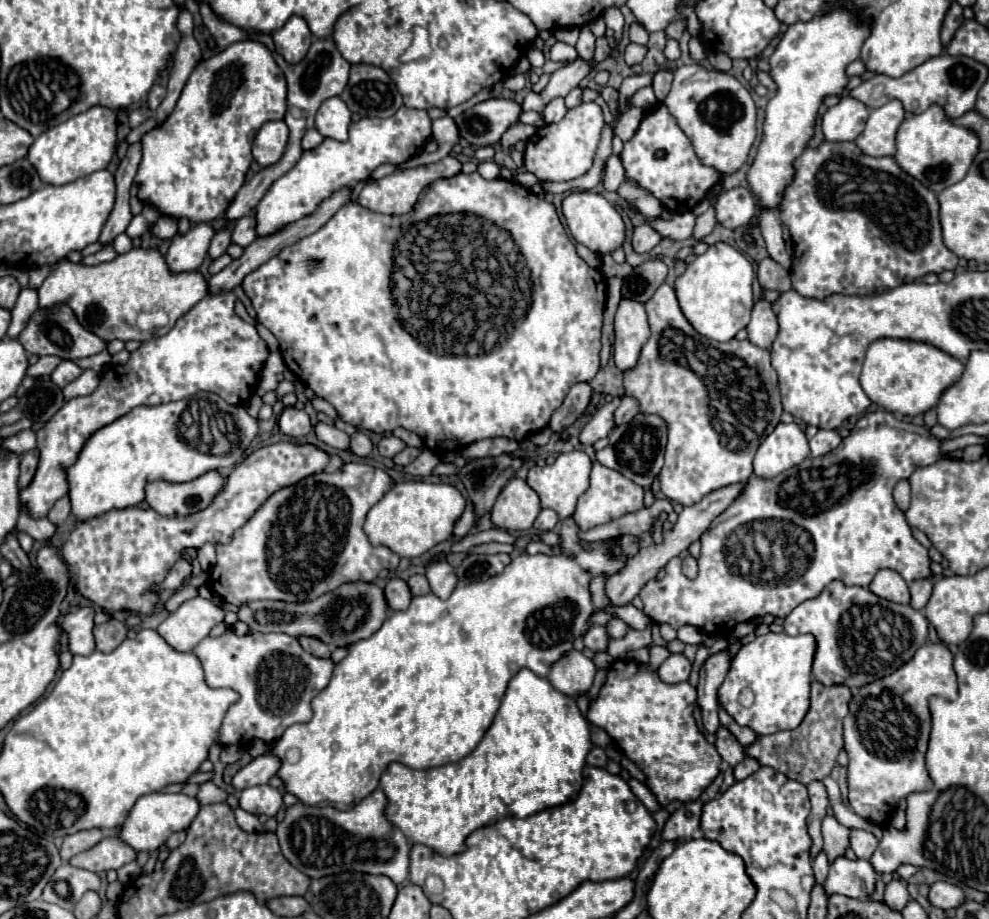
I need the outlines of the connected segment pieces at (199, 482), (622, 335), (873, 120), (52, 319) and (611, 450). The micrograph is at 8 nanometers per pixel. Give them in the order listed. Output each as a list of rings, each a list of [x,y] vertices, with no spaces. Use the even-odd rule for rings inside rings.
[[[207,471],[205,475],[189,481],[189,483],[149,483],[145,487],[145,501],[161,515],[177,517],[177,515],[191,515],[207,507],[207,503],[217,495],[223,487],[225,479],[219,471]]]
[[[621,299],[615,313],[615,345],[613,359],[621,371],[635,367],[637,355],[649,339],[649,323],[645,305],[635,299]]]
[[[889,101],[871,111],[863,133],[855,139],[857,147],[871,157],[895,155],[895,131],[905,119],[901,101]]]
[[[65,305],[53,307],[53,309],[37,309],[33,319],[21,331],[19,341],[29,355],[37,355],[37,357],[55,355],[59,359],[71,359],[71,361],[91,357],[91,355],[97,355],[107,349],[107,343],[101,337],[93,335],[91,331],[83,329],[81,323],[77,323],[73,311]]]
[[[635,415],[635,419],[627,425],[615,427],[609,433],[609,445],[603,451],[597,451],[597,461],[605,467],[611,467],[623,473],[627,479],[635,481],[643,489],[649,489],[653,479],[659,475],[663,467],[663,453],[665,453],[665,421],[657,419],[657,415]]]

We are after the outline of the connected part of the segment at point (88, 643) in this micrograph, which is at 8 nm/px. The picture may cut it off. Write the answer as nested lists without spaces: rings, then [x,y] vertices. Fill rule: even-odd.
[[[81,607],[77,611],[71,611],[65,615],[65,621],[59,623],[59,627],[67,633],[69,639],[69,651],[73,655],[89,655],[95,651],[95,641],[93,641],[93,609],[91,607]]]

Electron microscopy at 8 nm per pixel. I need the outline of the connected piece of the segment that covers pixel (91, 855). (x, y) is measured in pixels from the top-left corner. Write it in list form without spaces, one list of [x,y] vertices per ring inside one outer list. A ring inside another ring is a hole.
[[[105,837],[95,847],[71,857],[69,865],[101,873],[101,871],[109,871],[109,869],[119,869],[121,865],[133,861],[135,855],[137,853],[131,847],[125,847],[125,843],[121,843],[121,839]]]

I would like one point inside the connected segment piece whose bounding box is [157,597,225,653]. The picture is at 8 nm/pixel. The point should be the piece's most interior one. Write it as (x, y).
(183, 629)

